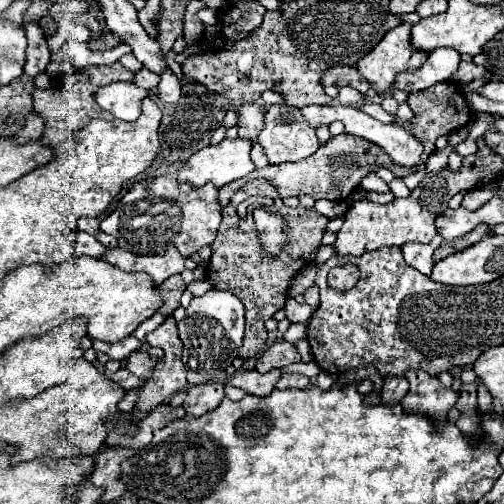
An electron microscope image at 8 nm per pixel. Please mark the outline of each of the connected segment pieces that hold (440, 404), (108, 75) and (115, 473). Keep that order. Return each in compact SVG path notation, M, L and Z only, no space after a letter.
M410 370L406 372L406 378L410 382L410 390L402 400L402 406L408 408L410 412L424 412L430 418L434 418L434 422L444 424L448 410L458 400L458 394L452 390L438 390L438 388L444 388L440 380L434 376L428 376L422 370Z
M116 62L116 64L110 64L110 66L93 66L87 70L65 74L62 79L62 88L56 88L56 90L52 90L52 88L34 90L34 110L46 118L46 128L44 128L42 142L46 142L48 146L58 146L60 142L70 140L72 134L76 134L80 128L84 128L94 118L112 120L112 116L106 114L96 104L94 94L96 94L98 88L108 86L112 82L120 82L120 80L132 82L134 80L134 72L126 70L120 62Z
M106 446L100 450L100 454L96 456L96 470L92 472L90 476L90 482L100 486L100 488L106 488L104 490L104 496L100 502L112 502L116 498L120 498L126 490L120 474L122 474L122 468L120 464L130 458L130 454L134 456L138 450L132 450L132 448L116 448L116 446Z

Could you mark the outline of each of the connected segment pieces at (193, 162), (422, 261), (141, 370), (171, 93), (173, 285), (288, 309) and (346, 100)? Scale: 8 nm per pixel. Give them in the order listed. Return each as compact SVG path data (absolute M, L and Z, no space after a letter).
M224 138L216 146L206 146L192 154L190 160L182 166L178 182L188 182L192 186L204 186L212 182L222 188L224 184L244 178L254 170L250 160L252 142L244 138Z
M434 238L434 242L428 242L428 244L420 244L420 242L406 242L400 250L402 250L402 256L406 260L408 266L412 266L414 270L420 270L422 274L430 276L432 272L432 254L434 250L440 246L442 238Z
M136 350L134 354L130 354L130 356L126 358L126 368L128 368L128 372L132 372L132 374L144 378L144 380L150 378L150 372L154 370L154 366L156 366L156 362L154 362L146 352L142 352L142 350Z
M164 72L158 84L158 98L162 102L176 102L180 98L180 82L174 72Z
M172 276L164 284L160 284L160 294L164 298L160 312L164 316L170 316L180 306L180 296L182 296L184 290L186 290L186 284L184 284L182 276Z
M288 298L286 306L284 306L284 312L286 312L286 318L290 322L302 322L302 324L306 324L310 320L310 314L314 312L314 308L308 306L308 304L298 304L294 298Z
M344 86L340 88L340 94L338 94L338 104L348 104L348 106L358 106L362 102L364 94L350 88L350 86Z

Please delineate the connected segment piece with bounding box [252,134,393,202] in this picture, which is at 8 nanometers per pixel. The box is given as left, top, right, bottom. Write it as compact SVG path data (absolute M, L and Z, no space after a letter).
M340 134L330 138L326 144L322 144L310 158L304 158L300 162L290 164L276 164L268 166L264 170L254 170L252 178L266 178L274 184L278 194L284 196L302 196L308 194L316 200L344 200L348 198L360 184L360 178L366 176L366 168L374 164L392 164L393 162L380 150L380 146L370 144L368 140L362 140L352 134Z

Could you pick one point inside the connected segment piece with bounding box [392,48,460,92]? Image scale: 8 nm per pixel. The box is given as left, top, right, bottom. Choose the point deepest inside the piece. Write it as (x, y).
(440, 65)

